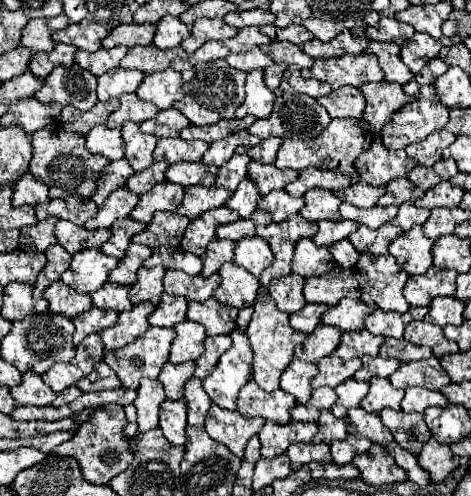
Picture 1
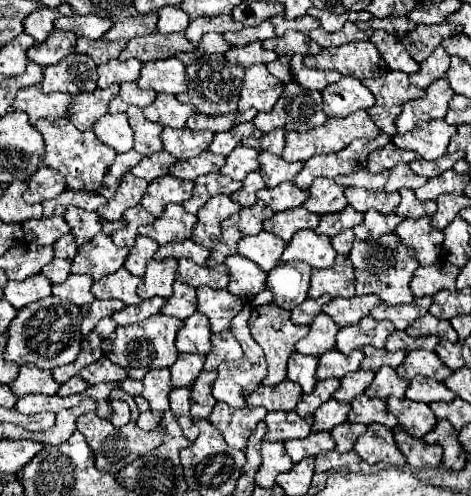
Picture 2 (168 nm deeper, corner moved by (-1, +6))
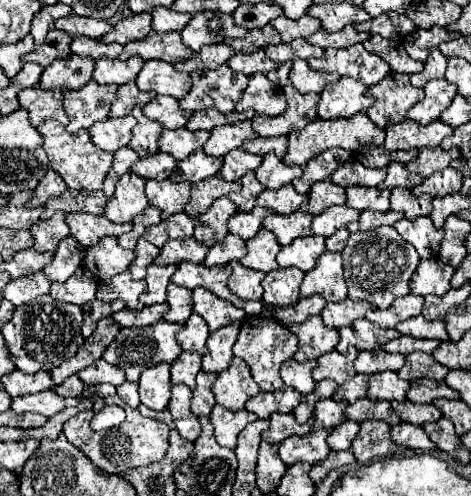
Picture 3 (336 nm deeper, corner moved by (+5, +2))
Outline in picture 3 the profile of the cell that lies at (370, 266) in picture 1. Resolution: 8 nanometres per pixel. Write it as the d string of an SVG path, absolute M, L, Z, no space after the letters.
M380 226L368 232L350 234L348 244L342 252L344 258L344 280L348 284L350 300L364 300L378 308L388 308L394 298L410 294L410 278L418 268L420 256L414 246L410 246L394 226Z

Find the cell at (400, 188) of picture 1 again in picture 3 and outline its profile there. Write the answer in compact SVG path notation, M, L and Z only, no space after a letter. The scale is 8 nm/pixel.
M390 162L388 164L388 176L386 180L380 184L380 188L396 188L396 186L402 186L402 188L414 188L418 186L424 178L420 174L412 174L406 170L406 166L402 162Z

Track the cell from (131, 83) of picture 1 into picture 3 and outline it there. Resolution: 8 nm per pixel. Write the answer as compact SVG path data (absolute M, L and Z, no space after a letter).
M100 58L96 62L94 70L94 80L98 84L126 84L138 76L142 70L144 60L142 58L128 58L128 60L110 60L110 58Z

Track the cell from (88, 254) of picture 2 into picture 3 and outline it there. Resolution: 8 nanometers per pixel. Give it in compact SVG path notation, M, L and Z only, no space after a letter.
M112 236L102 238L100 244L88 248L84 258L84 268L92 270L98 280L108 280L120 272L126 272L132 260L136 258L134 250L126 250Z

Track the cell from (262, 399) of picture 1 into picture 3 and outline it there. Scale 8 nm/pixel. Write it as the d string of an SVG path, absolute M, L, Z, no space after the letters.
M282 386L280 390L260 392L258 396L250 398L246 402L246 410L254 412L258 418L270 418L270 414L274 412L286 412L286 414L292 412L300 404L300 398L302 398L300 392Z

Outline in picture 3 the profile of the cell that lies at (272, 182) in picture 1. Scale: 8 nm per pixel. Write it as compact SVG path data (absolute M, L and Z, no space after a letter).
M264 154L262 164L256 168L256 178L260 178L266 188L280 188L290 184L292 180L300 178L300 174L300 166L286 166L276 154Z

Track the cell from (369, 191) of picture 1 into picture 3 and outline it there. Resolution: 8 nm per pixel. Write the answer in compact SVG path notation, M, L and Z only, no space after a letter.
M350 158L348 162L344 162L344 166L340 166L340 170L336 170L332 174L332 182L338 186L378 186L380 182L384 182L386 178L386 170L370 170L366 166L362 166L360 162L356 162L356 158Z

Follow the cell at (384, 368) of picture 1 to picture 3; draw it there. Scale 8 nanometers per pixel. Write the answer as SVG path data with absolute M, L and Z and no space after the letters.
M372 350L372 352L360 352L356 362L354 362L354 368L356 372L364 372L364 374L376 374L376 372L382 372L382 370L400 370L404 366L406 358L402 354L390 354L386 350Z

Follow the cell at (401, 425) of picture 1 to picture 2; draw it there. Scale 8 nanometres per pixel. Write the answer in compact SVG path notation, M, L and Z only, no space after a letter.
M386 398L386 402L388 402L388 410L398 418L402 430L412 434L414 438L422 438L426 432L430 432L436 426L436 418L428 408L428 404L398 400L398 398Z

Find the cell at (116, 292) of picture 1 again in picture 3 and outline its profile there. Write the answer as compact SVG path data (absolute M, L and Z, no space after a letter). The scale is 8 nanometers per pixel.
M126 270L122 274L116 274L114 278L110 278L108 282L100 282L98 284L98 300L124 300L128 308L132 310L140 310L144 308L144 304L140 302L140 294L144 292L146 282L144 280L134 280L132 274Z

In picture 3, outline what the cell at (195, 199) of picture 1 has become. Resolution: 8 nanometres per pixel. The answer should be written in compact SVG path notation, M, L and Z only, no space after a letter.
M212 176L212 178L206 178L206 180L194 182L192 184L192 198L186 204L184 212L192 218L198 218L200 214L204 214L212 206L212 202L216 198L228 196L234 190L240 190L240 182L226 182L220 176Z

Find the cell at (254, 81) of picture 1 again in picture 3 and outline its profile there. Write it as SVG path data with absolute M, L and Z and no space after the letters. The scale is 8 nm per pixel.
M256 72L250 76L248 88L236 104L236 110L240 112L246 108L254 108L258 114L278 116L286 110L286 98L280 86L272 84L262 72Z

